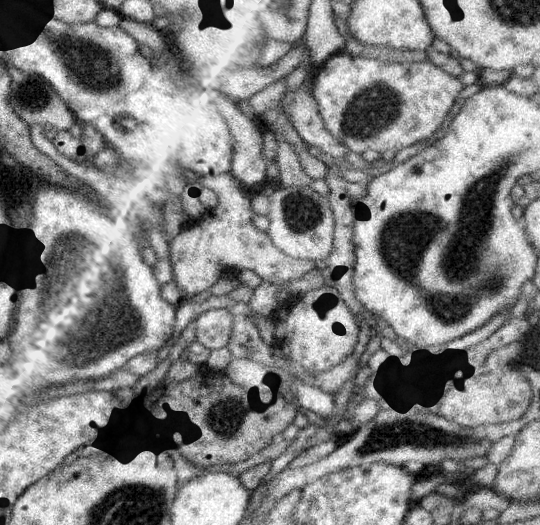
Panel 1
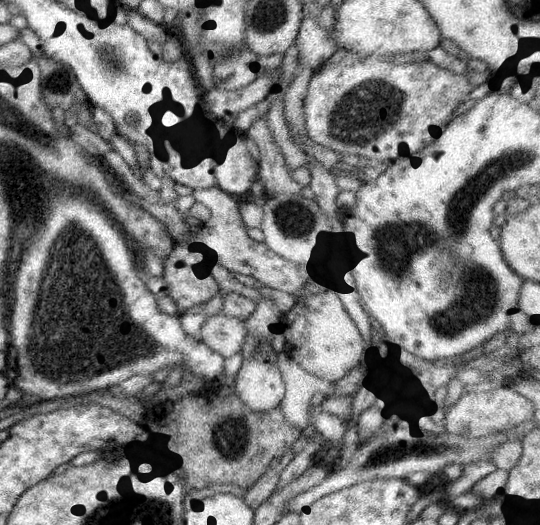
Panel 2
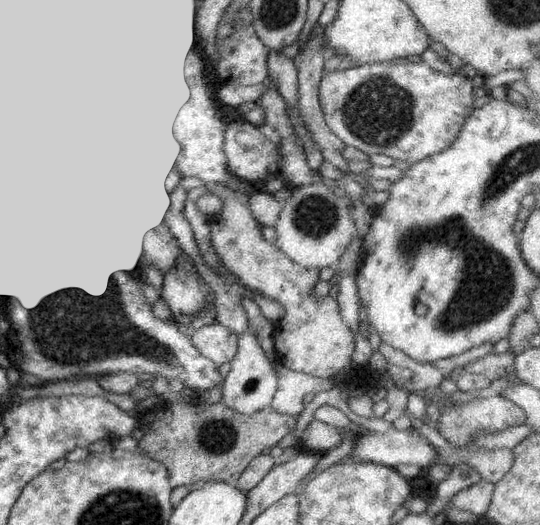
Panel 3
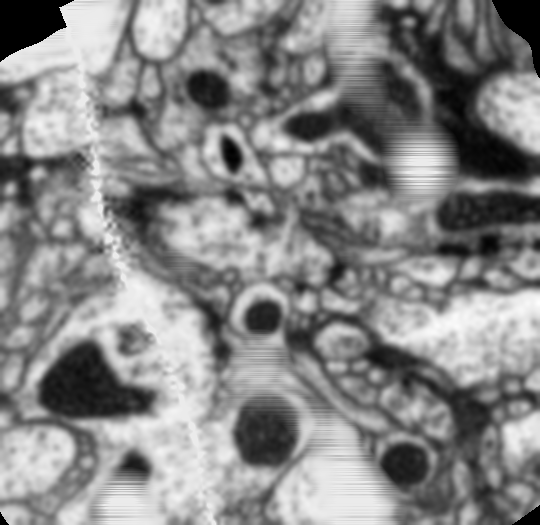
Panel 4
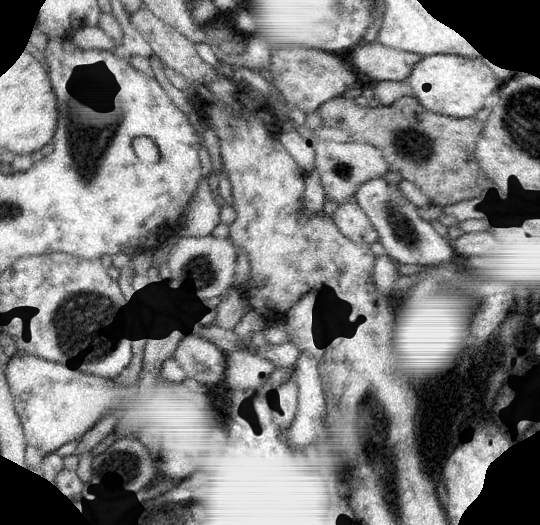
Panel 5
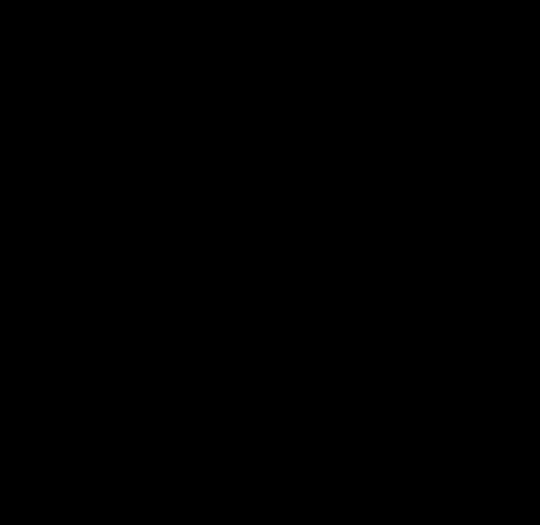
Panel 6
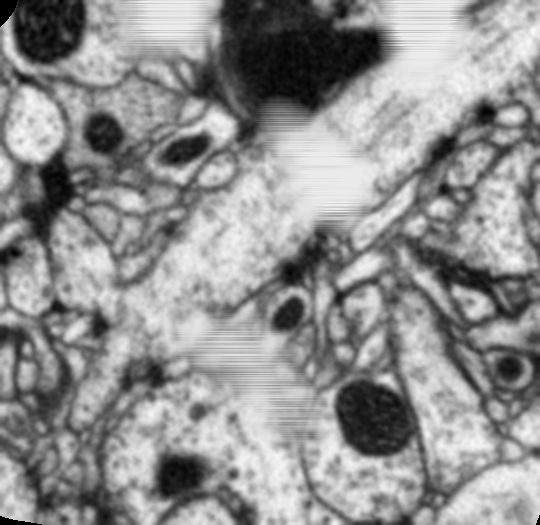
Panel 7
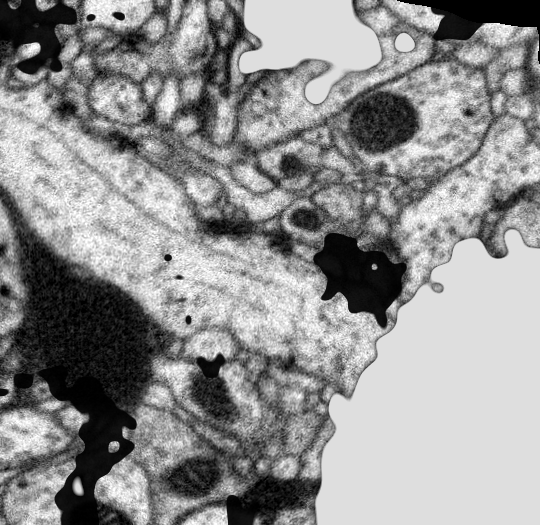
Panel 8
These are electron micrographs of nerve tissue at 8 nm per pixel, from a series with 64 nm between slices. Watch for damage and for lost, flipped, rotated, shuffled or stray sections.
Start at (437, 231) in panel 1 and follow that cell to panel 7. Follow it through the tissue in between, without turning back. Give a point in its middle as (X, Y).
(163, 452)

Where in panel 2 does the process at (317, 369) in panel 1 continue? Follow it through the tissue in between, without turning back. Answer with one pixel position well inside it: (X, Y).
(327, 338)

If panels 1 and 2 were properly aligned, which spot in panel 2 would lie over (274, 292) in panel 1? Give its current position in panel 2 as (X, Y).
(278, 297)

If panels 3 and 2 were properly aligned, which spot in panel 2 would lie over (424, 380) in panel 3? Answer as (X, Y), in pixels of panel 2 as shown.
(437, 379)

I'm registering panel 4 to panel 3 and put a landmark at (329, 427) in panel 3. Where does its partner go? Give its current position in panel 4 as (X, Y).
(124, 150)

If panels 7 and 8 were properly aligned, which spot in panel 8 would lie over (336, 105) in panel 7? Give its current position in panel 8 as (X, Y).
(90, 261)

